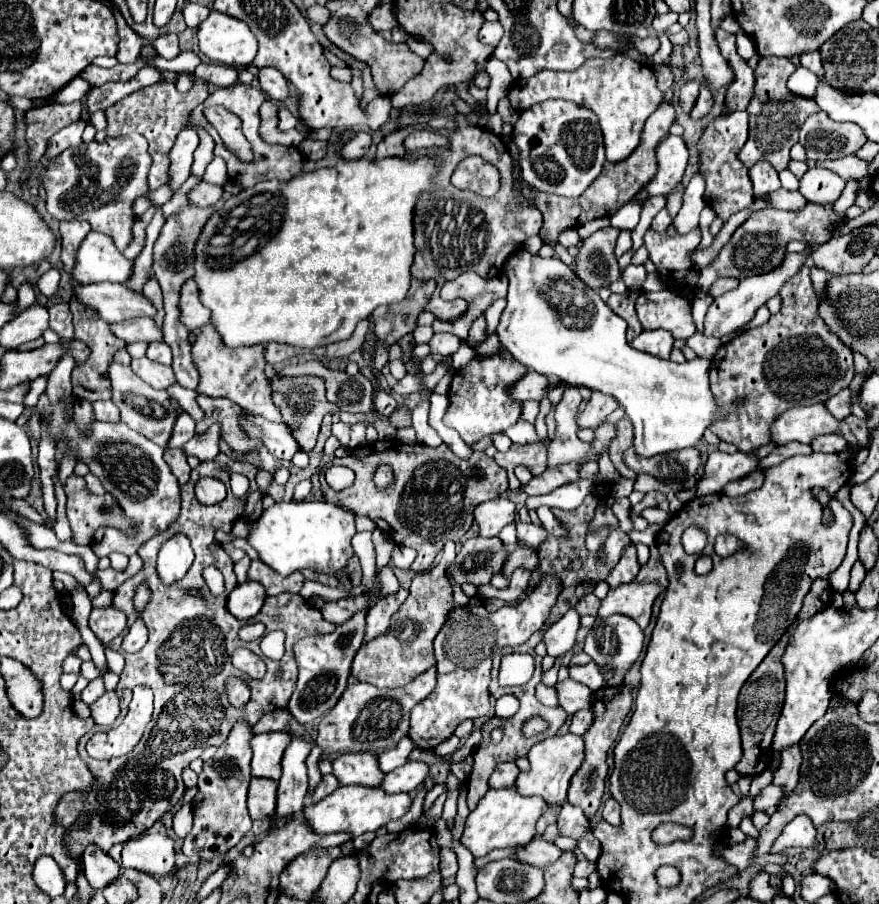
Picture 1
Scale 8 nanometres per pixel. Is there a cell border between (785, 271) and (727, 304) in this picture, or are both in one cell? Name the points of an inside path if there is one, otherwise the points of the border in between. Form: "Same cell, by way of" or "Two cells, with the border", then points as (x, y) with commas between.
Same cell, by way of (756, 288)

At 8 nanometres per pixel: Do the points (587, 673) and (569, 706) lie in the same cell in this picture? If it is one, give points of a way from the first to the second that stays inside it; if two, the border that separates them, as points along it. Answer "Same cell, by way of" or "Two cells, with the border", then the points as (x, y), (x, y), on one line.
Two cells, with the border (570, 677), (573, 678), (573, 680), (582, 682), (583, 684), (585, 684), (585, 686), (588, 686), (594, 692)

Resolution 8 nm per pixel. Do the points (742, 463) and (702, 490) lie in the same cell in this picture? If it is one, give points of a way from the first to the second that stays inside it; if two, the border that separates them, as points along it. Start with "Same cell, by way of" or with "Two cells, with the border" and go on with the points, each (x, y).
Same cell, by way of (732, 461)

